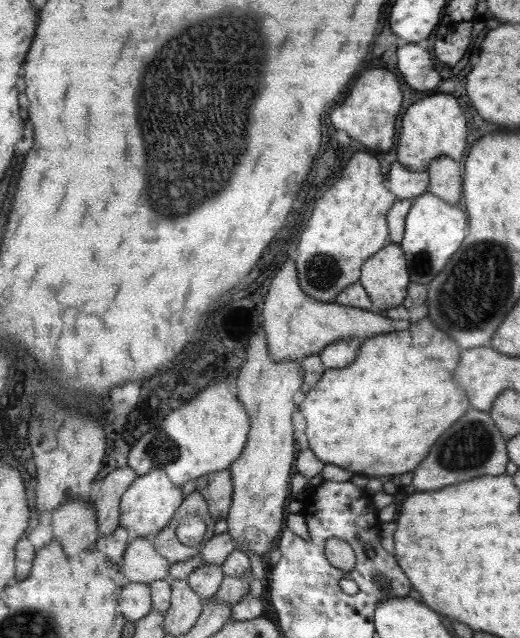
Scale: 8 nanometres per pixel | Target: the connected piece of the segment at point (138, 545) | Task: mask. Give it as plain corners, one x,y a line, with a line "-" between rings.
135,537
122,557
122,572
129,581
148,585
169,578
172,563
157,550
151,538

